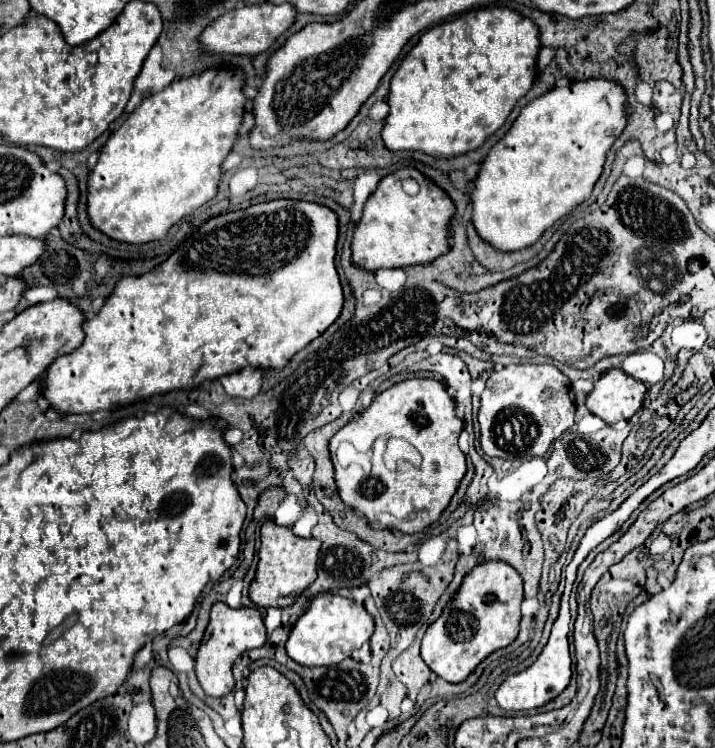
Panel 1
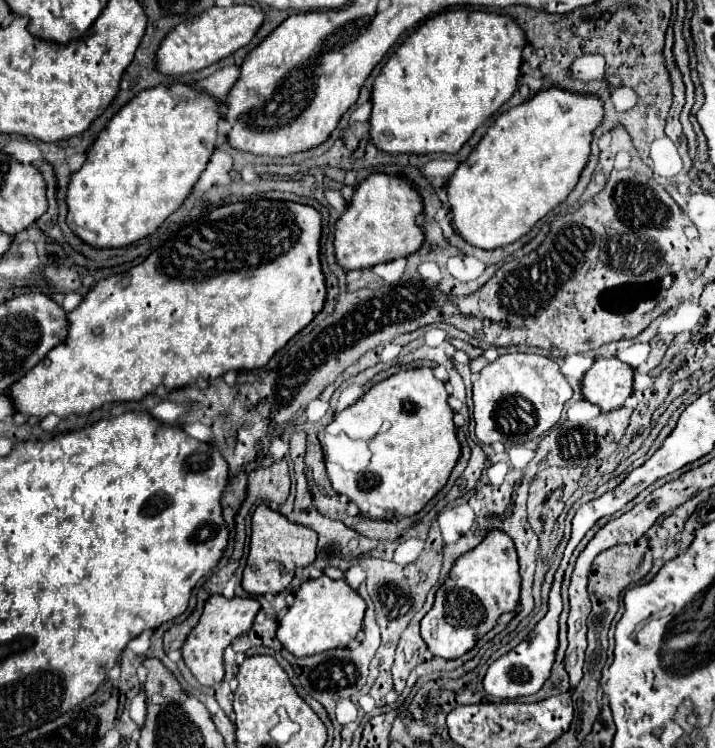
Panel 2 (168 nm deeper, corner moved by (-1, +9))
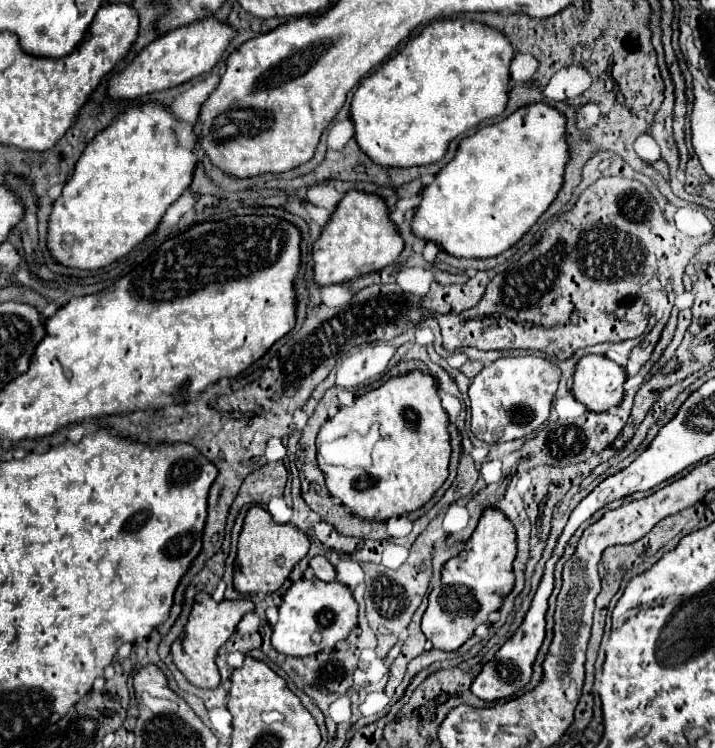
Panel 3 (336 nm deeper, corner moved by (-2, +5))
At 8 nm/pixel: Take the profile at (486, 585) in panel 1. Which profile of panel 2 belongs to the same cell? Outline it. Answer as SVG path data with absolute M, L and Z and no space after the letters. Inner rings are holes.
M501 530L487 532L481 544L455 560L449 578L435 594L433 608L421 620L421 638L427 642L433 656L447 660L463 656L495 626L503 612L515 610L519 604L519 588L521 576L513 540Z

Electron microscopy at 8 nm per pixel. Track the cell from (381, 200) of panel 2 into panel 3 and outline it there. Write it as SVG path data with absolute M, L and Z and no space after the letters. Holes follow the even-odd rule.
M350 190L338 202L322 236L314 242L314 280L320 286L342 284L356 276L382 270L396 262L404 250L404 240L390 218L390 208L384 198Z

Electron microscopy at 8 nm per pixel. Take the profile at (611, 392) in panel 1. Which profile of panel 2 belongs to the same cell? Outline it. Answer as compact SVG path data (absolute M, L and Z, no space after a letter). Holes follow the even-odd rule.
M595 358L593 366L581 380L581 392L585 400L599 406L603 412L611 412L623 406L631 396L633 368L617 358Z

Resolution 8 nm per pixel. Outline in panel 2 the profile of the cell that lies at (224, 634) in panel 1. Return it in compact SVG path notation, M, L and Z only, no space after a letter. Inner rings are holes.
M213 594L203 608L203 614L197 622L197 626L189 632L185 644L183 644L183 662L191 670L191 674L197 678L203 686L213 686L223 680L225 668L223 668L223 650L243 632L247 632L259 612L261 604L253 598L223 598L221 594Z

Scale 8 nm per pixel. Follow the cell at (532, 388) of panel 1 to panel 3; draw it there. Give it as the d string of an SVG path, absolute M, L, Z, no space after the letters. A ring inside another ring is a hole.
M530 354L498 358L484 366L468 388L474 436L486 444L532 436L550 416L560 376L562 372L556 362Z

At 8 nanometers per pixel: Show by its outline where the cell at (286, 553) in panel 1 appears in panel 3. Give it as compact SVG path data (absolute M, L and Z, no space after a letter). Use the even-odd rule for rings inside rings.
M252 506L244 520L244 528L238 540L238 556L236 556L236 572L234 572L234 588L242 594L272 594L276 592L284 580L290 576L292 568L308 554L310 542L306 534L294 528L292 524L276 524L268 510L262 506Z

